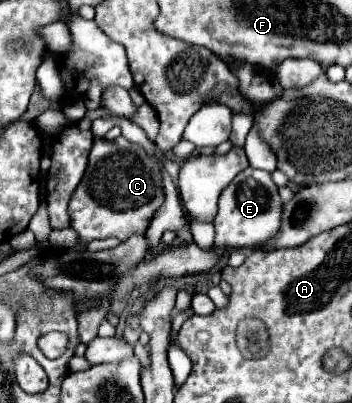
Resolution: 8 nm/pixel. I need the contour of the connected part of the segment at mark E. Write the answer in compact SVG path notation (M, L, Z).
M246 168L240 172L220 194L218 212L214 216L216 240L214 244L220 248L254 248L272 238L280 228L282 216L282 200L278 196L278 186L272 182L270 172Z

